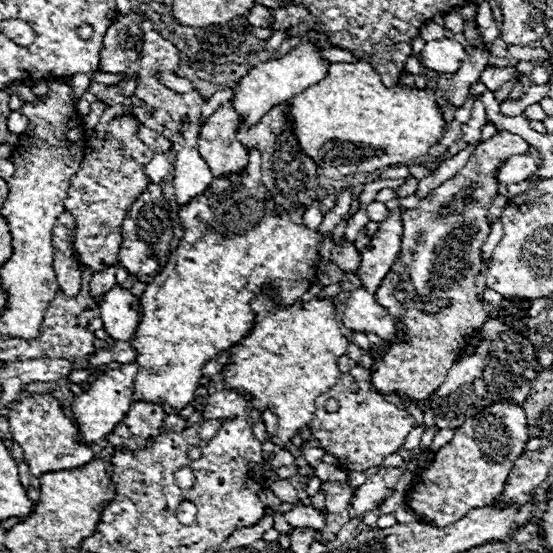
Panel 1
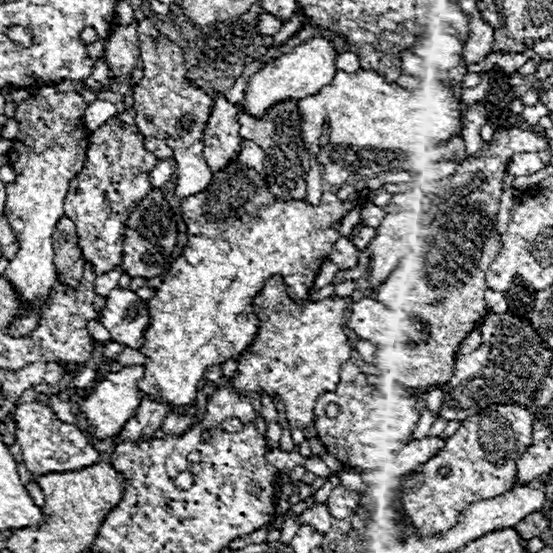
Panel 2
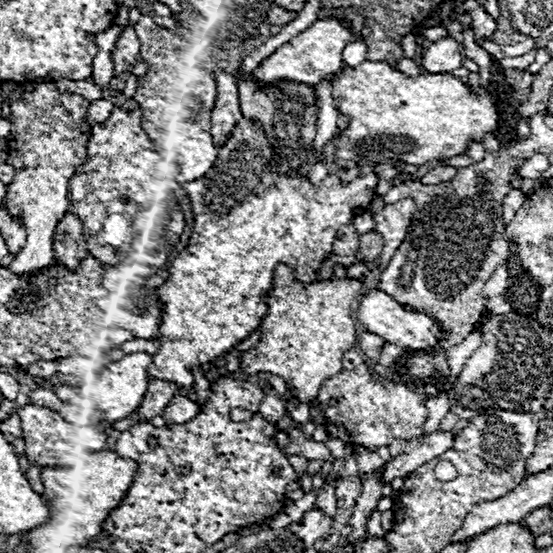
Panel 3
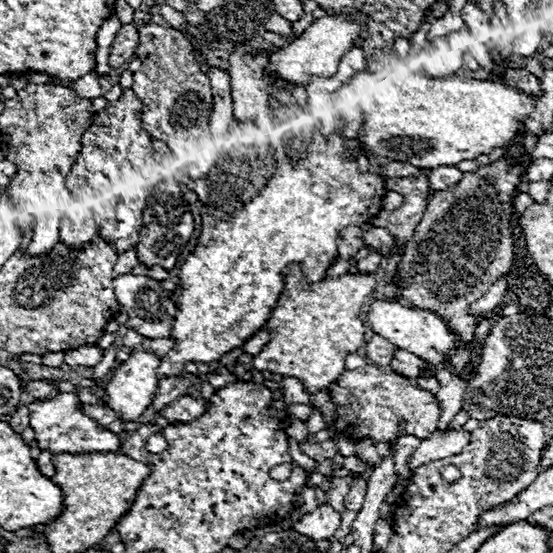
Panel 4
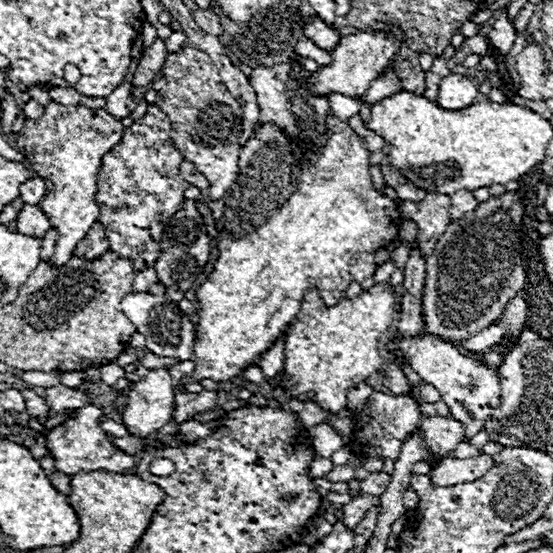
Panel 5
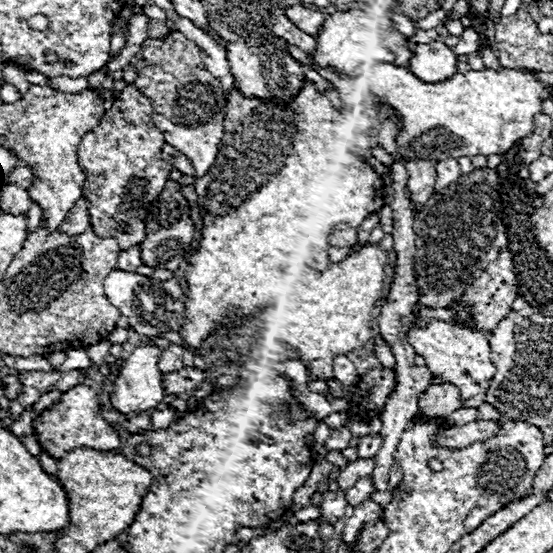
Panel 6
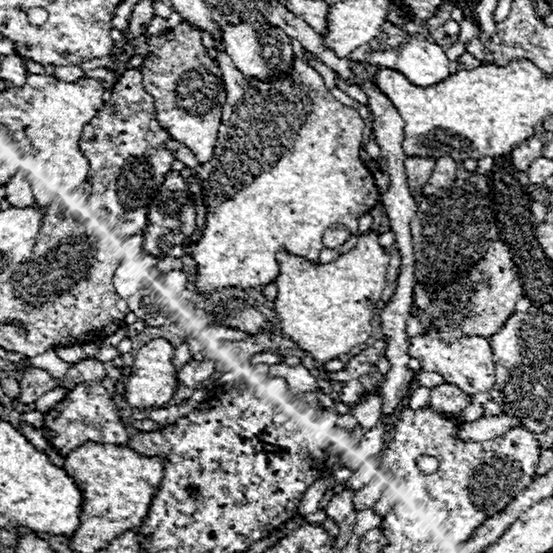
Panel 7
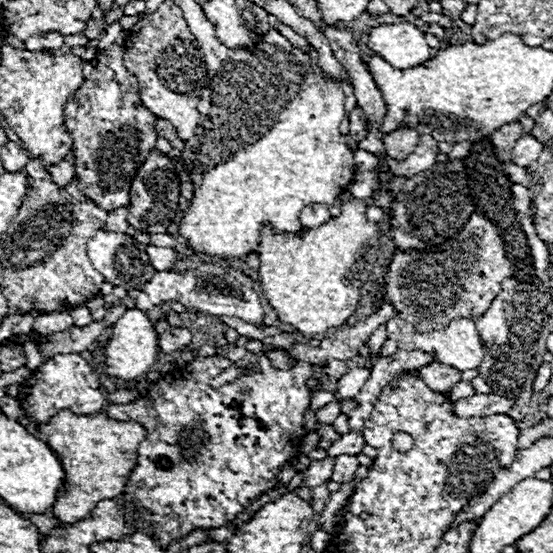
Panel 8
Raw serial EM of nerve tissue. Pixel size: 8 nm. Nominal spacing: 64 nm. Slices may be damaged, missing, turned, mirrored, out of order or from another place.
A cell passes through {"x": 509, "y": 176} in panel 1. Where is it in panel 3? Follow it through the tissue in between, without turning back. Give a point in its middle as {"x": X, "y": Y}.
{"x": 535, "y": 166}

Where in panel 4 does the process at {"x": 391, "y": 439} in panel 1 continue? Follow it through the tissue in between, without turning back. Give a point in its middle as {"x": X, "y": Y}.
{"x": 371, "y": 404}

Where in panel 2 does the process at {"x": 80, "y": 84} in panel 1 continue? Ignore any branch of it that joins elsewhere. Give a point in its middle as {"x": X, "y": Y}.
{"x": 102, "y": 72}

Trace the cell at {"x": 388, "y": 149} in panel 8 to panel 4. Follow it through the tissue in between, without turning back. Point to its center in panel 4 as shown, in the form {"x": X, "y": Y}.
{"x": 402, "y": 224}

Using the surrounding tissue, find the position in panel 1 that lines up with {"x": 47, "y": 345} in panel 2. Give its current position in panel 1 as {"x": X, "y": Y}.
{"x": 48, "y": 340}

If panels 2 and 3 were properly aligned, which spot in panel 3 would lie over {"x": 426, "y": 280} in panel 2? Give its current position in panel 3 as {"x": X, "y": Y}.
{"x": 428, "y": 281}

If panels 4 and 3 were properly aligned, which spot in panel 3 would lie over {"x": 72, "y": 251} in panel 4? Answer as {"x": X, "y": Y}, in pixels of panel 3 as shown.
{"x": 65, "y": 258}

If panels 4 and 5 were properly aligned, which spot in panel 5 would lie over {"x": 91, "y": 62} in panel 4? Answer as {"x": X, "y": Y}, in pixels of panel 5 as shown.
{"x": 117, "y": 81}

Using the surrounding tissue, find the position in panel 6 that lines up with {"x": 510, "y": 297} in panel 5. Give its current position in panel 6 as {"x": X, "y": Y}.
{"x": 494, "y": 266}

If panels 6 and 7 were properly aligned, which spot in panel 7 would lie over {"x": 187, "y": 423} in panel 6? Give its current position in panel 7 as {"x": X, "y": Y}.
{"x": 193, "y": 421}

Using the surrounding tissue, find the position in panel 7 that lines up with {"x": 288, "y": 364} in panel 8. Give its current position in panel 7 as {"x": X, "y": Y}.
{"x": 308, "y": 385}

